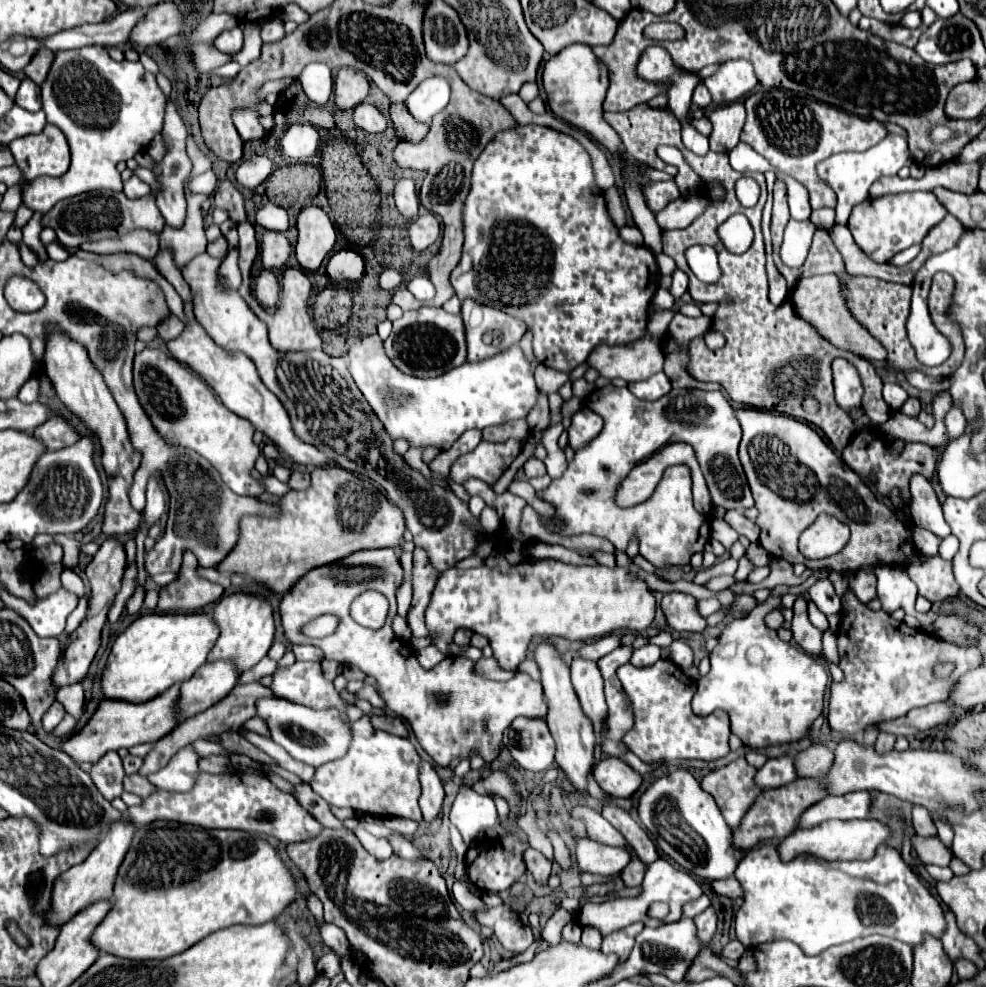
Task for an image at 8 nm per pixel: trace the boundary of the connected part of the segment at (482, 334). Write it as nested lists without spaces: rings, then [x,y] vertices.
[[[476,300],[462,302],[462,320],[466,328],[468,360],[472,362],[510,348],[520,342],[528,330],[522,320],[500,312],[498,308],[478,304]]]

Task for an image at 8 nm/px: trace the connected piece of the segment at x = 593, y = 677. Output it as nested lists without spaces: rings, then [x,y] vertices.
[[[574,658],[572,660],[572,684],[574,690],[580,698],[580,704],[586,712],[588,718],[594,720],[594,730],[596,730],[596,754],[600,754],[600,720],[604,720],[606,712],[606,702],[604,702],[604,690],[602,690],[602,676],[598,670],[598,664],[592,660],[584,658]]]

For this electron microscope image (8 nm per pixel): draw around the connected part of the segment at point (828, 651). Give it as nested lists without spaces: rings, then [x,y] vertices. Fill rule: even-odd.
[[[826,630],[824,632],[824,658],[828,658],[828,662],[838,664],[838,648],[836,648],[836,632],[834,630]]]

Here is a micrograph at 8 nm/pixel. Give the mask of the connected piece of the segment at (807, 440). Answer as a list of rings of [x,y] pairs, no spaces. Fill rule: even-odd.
[[[740,408],[736,418],[742,426],[740,460],[748,476],[750,490],[756,500],[760,528],[760,544],[774,558],[790,564],[802,562],[806,568],[828,572],[858,572],[864,566],[904,566],[910,580],[918,584],[918,594],[930,602],[946,602],[960,596],[960,586],[954,580],[952,562],[940,556],[924,556],[916,544],[912,530],[870,490],[862,478],[852,472],[836,452],[812,430],[806,422],[784,414]],[[820,514],[836,516],[848,524],[850,540],[842,552],[824,560],[806,560],[798,552],[798,538]],[[912,542],[912,548],[908,548]]]

